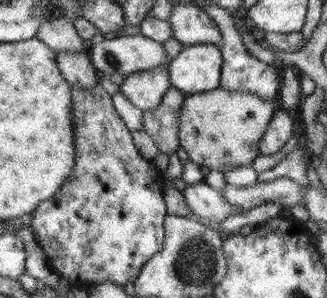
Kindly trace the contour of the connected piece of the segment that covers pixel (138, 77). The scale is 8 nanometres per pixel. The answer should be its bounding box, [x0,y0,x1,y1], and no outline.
[120,66,171,110]

